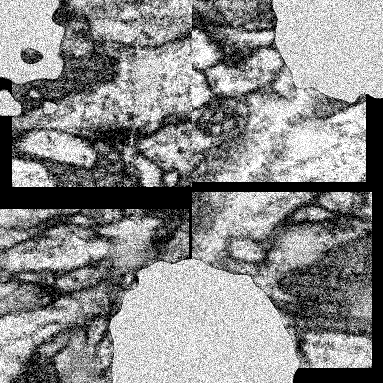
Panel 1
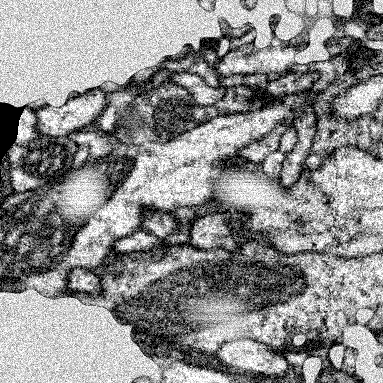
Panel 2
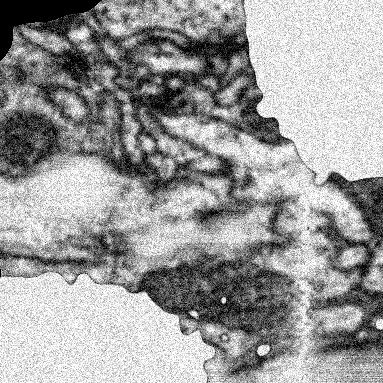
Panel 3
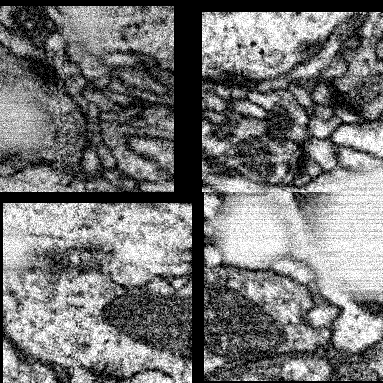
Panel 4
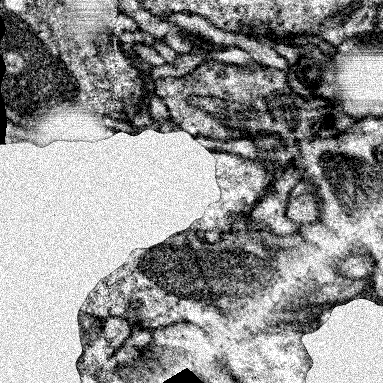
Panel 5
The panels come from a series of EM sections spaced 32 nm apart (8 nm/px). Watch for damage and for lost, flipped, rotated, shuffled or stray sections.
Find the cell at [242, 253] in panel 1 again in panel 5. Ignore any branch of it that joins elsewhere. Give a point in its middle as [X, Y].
[355, 267]

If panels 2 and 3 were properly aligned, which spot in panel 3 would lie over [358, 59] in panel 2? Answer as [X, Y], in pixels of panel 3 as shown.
[75, 67]

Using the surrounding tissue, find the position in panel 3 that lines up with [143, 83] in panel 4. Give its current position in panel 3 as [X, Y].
[173, 61]

